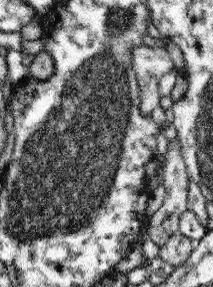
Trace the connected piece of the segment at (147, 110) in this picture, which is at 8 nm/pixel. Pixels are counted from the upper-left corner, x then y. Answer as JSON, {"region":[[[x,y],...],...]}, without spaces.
{"region":[[[140,46],[133,51],[132,64],[140,88],[140,112],[142,116],[151,116],[159,107],[159,79],[169,71],[176,69],[165,47],[150,48]]]}

